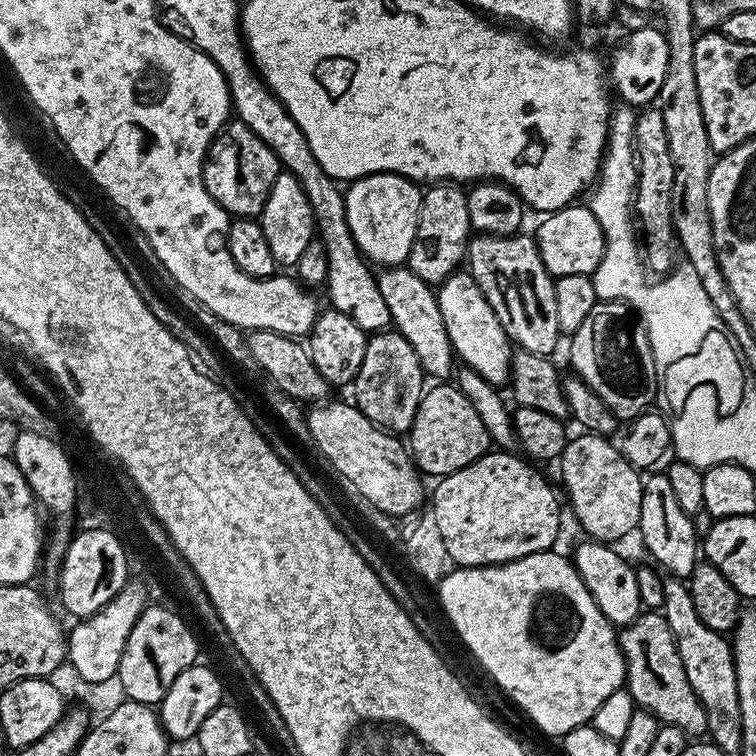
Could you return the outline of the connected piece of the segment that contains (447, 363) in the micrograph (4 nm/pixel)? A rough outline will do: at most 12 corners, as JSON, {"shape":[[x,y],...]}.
{"shape":[[385,267],[378,290],[425,377],[447,381],[454,353],[433,285]]}

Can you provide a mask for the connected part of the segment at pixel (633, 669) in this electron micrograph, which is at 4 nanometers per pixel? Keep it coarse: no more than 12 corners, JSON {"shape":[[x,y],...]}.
{"shape":[[663,611],[619,629],[637,706],[690,738],[706,710]]}

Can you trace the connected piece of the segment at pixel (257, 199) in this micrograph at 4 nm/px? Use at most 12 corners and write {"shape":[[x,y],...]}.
{"shape":[[239,118],[204,159],[210,198],[256,218],[279,158]]}

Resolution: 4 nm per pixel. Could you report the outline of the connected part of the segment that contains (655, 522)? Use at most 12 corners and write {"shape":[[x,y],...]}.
{"shape":[[667,475],[644,480],[638,536],[669,577],[698,563],[692,517]]}

